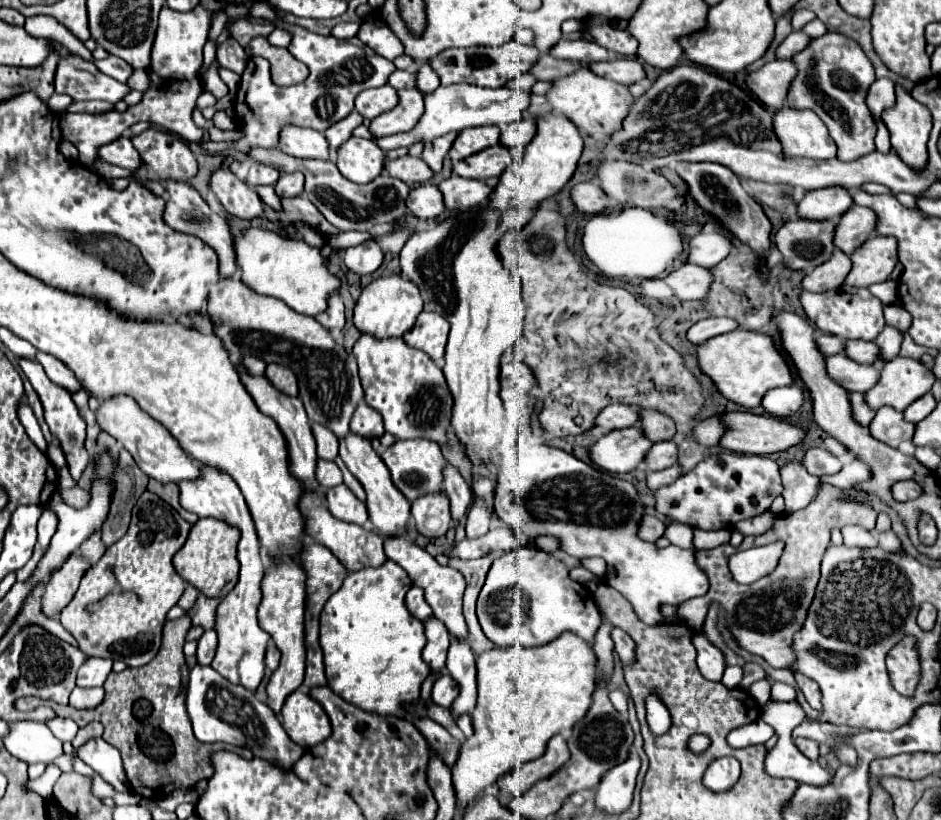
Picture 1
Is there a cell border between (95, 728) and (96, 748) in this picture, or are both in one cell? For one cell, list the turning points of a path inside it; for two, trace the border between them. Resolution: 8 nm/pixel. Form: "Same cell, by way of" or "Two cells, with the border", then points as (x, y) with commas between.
Two cells, with the border (75, 753), (85, 743), (87, 743), (87, 741), (90, 741), (94, 738), (103, 737)

